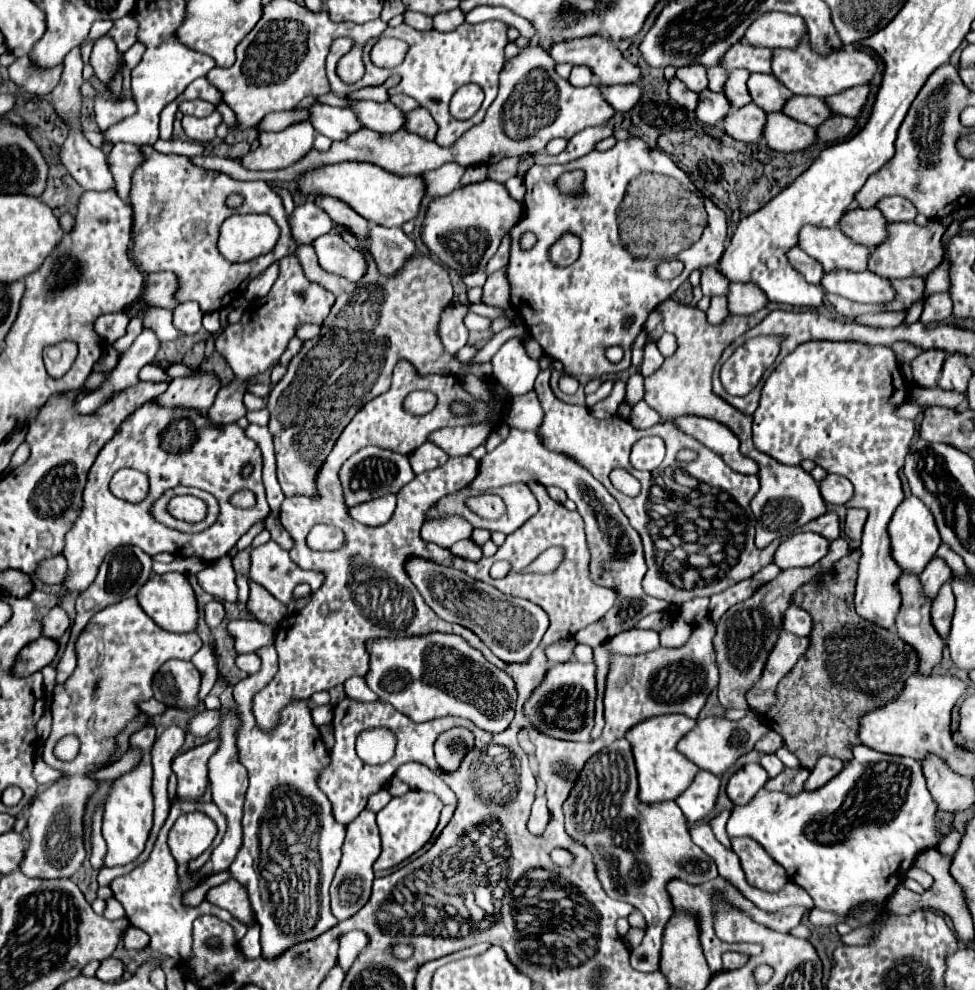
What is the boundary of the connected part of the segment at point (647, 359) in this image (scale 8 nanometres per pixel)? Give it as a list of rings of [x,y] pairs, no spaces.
[[[655,343],[645,345],[645,355],[643,355],[643,365],[641,365],[641,375],[653,375],[659,367],[663,365],[663,355],[655,347]]]

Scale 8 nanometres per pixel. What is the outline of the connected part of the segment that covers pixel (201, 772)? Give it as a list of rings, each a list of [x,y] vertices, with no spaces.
[[[217,741],[179,753],[173,759],[173,773],[177,775],[177,799],[199,799],[207,785],[207,759],[217,749]]]

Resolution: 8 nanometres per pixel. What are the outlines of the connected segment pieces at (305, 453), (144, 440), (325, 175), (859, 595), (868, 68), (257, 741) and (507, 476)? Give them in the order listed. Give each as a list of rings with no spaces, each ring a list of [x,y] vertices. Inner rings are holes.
[[[299,245],[293,253],[293,257],[299,259],[305,277],[309,281],[319,283],[327,291],[335,295],[335,305],[329,313],[329,317],[321,325],[321,333],[305,341],[301,351],[289,361],[287,373],[283,379],[271,387],[271,393],[267,397],[267,411],[271,415],[269,419],[269,431],[275,441],[275,455],[277,455],[277,479],[287,497],[291,495],[313,495],[315,493],[315,471],[323,465],[323,459],[331,453],[337,437],[345,429],[345,425],[353,419],[353,415],[371,399],[383,395],[389,389],[391,383],[391,371],[399,359],[413,359],[415,369],[421,375],[437,373],[437,375],[467,375],[475,373],[479,379],[491,377],[491,363],[475,365],[475,367],[463,367],[463,363],[455,361],[441,345],[437,337],[437,323],[439,313],[445,309],[453,299],[453,287],[449,281],[449,273],[443,265],[431,261],[429,257],[423,257],[419,253],[411,255],[403,267],[393,275],[379,275],[377,263],[369,251],[363,251],[367,271],[359,281],[347,281],[341,275],[327,273],[319,267],[315,253],[311,245]]]
[[[149,401],[143,407],[139,407],[119,427],[115,437],[101,449],[99,457],[95,459],[87,475],[81,515],[77,517],[75,525],[65,537],[63,555],[69,563],[69,575],[63,589],[71,593],[85,591],[93,583],[99,563],[103,561],[107,551],[119,545],[137,545],[147,555],[167,551],[175,553],[177,557],[199,557],[207,561],[217,561],[219,557],[227,555],[231,547],[237,545],[241,535],[245,535],[255,521],[269,515],[269,505],[265,501],[265,489],[261,483],[261,451],[251,439],[243,435],[243,429],[237,427],[235,423],[227,427],[215,427],[207,423],[205,417],[199,419],[199,415],[195,415],[195,419],[191,419],[191,425],[195,427],[197,433],[195,443],[191,443],[191,447],[185,451],[169,453],[167,449],[163,449],[163,437],[171,423],[175,423],[175,419],[179,419],[179,415],[167,415],[167,411],[155,407],[153,401]],[[247,465],[251,465],[253,471],[249,477],[243,477],[243,467]],[[117,467],[129,467],[149,475],[151,491],[143,503],[133,505],[111,495],[107,485]],[[177,485],[199,487],[219,501],[219,517],[211,527],[207,527],[201,533],[193,533],[191,537],[181,537],[179,531],[169,529],[153,519],[151,515],[153,503],[163,495],[163,491]],[[241,489],[251,489],[257,495],[257,503],[253,509],[237,509],[229,503],[231,495]]]
[[[353,161],[321,165],[317,169],[311,169],[297,179],[297,189],[303,195],[315,195],[315,197],[327,195],[339,199],[367,221],[383,227],[401,227],[405,221],[415,219],[415,215],[419,213],[421,199],[425,195],[425,185],[421,177],[397,177],[393,173],[383,171],[377,165],[353,163]]]
[[[807,341],[789,353],[775,371],[771,371],[763,385],[759,407],[753,413],[753,443],[759,451],[783,465],[799,465],[803,459],[811,459],[827,473],[843,475],[853,483],[855,493],[845,507],[861,507],[869,513],[861,539],[863,555],[859,561],[855,609],[859,617],[885,629],[895,625],[901,607],[901,593],[897,587],[901,571],[889,555],[887,523],[903,501],[899,469],[903,467],[903,459],[915,435],[915,421],[905,421],[893,415],[893,411],[905,401],[907,389],[891,347],[851,341]]]
[[[809,33],[801,37],[799,45],[795,49],[773,49],[773,63],[771,63],[773,75],[795,95],[813,95],[813,97],[829,97],[839,91],[845,91],[847,87],[865,85],[871,81],[877,65],[875,61],[857,49],[847,51],[835,51],[829,55],[821,55],[813,51],[809,43]]]
[[[265,645],[265,647],[261,647],[259,651],[257,651],[257,655],[261,657],[262,666],[261,671],[259,673],[255,673],[255,675],[249,675],[249,677],[245,677],[245,679],[241,679],[235,687],[233,687],[233,697],[235,697],[235,701],[237,701],[237,705],[239,705],[239,717],[241,717],[241,731],[239,731],[239,737],[237,737],[237,747],[239,747],[239,761],[247,767],[247,771],[249,771],[249,789],[247,789],[247,795],[245,795],[245,815],[243,815],[243,845],[241,845],[241,849],[239,849],[239,853],[237,853],[237,857],[235,857],[235,861],[231,863],[231,867],[229,867],[229,871],[231,871],[231,875],[239,881],[239,883],[243,883],[245,887],[247,887],[247,891],[249,891],[249,899],[251,899],[251,907],[253,907],[253,913],[255,913],[255,919],[257,919],[257,923],[259,923],[259,927],[261,927],[261,949],[263,949],[263,953],[261,953],[261,957],[263,959],[277,959],[277,957],[281,957],[287,949],[291,949],[293,945],[297,945],[297,943],[303,943],[303,941],[309,941],[309,939],[315,939],[315,937],[319,937],[323,931],[327,931],[327,929],[331,929],[335,923],[337,923],[337,919],[331,915],[331,909],[329,909],[329,885],[331,885],[331,879],[333,879],[333,875],[335,875],[335,869],[337,869],[337,865],[339,865],[339,859],[341,859],[341,845],[343,845],[343,839],[345,839],[345,825],[341,825],[341,823],[337,823],[335,819],[333,819],[333,813],[331,813],[331,803],[329,803],[329,799],[315,787],[315,775],[325,767],[325,763],[329,761],[329,751],[327,751],[327,747],[325,747],[325,743],[323,743],[323,739],[321,739],[321,735],[319,735],[319,729],[315,727],[315,723],[313,723],[313,719],[311,719],[311,713],[309,713],[309,701],[299,701],[299,703],[295,703],[295,705],[287,705],[287,707],[283,707],[281,709],[281,713],[279,713],[279,721],[277,721],[277,727],[273,729],[273,731],[269,731],[269,733],[265,733],[265,731],[261,731],[255,723],[255,717],[253,717],[253,697],[275,677],[277,673],[277,652],[274,645]],[[299,825],[299,835],[297,835],[297,831],[291,831],[291,835],[287,835],[287,827],[297,827]],[[283,841],[283,853],[285,855],[281,855],[281,849],[277,849],[277,843],[281,843]],[[277,855],[281,855],[283,859],[287,859],[287,869],[281,869],[281,865],[283,865],[283,861],[281,861],[281,857],[277,857]]]
[[[513,427],[509,431],[509,437],[493,453],[487,453],[479,461],[479,473],[469,483],[469,489],[485,491],[491,487],[503,487],[503,485],[511,485],[511,483],[529,483],[529,481],[537,481],[545,487],[549,487],[549,485],[561,487],[567,493],[567,497],[571,501],[575,501],[579,515],[583,517],[585,527],[587,527],[587,545],[589,545],[589,553],[591,553],[589,577],[593,583],[615,589],[619,593],[619,597],[653,599],[641,587],[647,567],[645,567],[645,559],[643,559],[643,547],[641,547],[639,533],[629,525],[629,519],[619,509],[617,501],[611,499],[611,495],[607,493],[607,489],[603,485],[595,483],[595,477],[583,465],[579,465],[575,459],[571,459],[567,455],[545,449],[539,443],[535,433]]]

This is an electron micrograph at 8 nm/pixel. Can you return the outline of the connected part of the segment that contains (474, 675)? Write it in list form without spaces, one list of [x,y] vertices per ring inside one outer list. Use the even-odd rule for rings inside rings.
[[[431,633],[423,637],[411,637],[411,639],[379,639],[367,647],[371,651],[371,667],[365,675],[367,685],[383,703],[391,703],[397,711],[407,715],[409,719],[423,723],[437,717],[465,717],[473,721],[477,727],[489,731],[489,733],[501,733],[509,727],[513,715],[515,715],[515,700],[517,692],[512,678],[503,670],[491,664],[483,655],[473,649],[465,639],[459,639],[459,635],[447,635],[447,633]],[[489,671],[496,675],[497,681],[503,687],[489,687]]]

